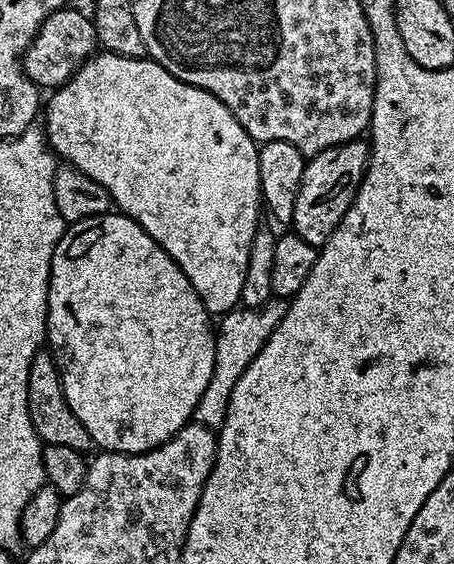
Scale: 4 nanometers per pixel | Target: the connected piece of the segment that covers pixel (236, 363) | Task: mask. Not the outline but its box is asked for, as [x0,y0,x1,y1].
[192,296,286,432]

